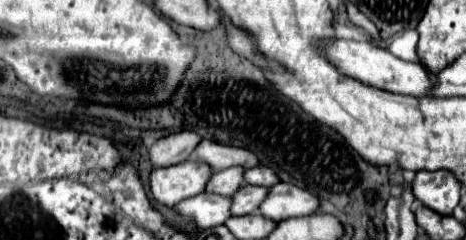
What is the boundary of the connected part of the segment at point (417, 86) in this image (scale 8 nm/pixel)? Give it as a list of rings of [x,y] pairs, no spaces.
[[[337,39],[325,45],[325,55],[329,57],[329,61],[333,61],[333,65],[337,65],[339,73],[359,79],[377,89],[397,93],[397,95],[413,95],[413,97],[433,95],[433,81],[429,77],[429,71],[421,63],[407,63],[377,45]]]

